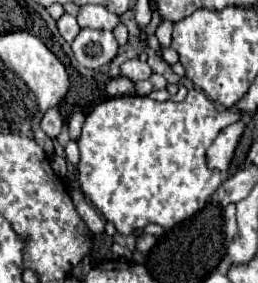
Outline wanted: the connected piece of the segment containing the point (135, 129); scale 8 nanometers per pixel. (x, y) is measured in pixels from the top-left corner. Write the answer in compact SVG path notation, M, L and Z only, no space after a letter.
M190 89L182 103L152 101L150 97L116 97L100 103L84 121L80 147L80 185L90 203L114 223L120 235L132 235L142 231L150 223L158 223L166 229L182 223L198 209L206 205L210 195L222 183L222 173L206 167L206 149L216 139L220 129L238 121L240 113L234 109L216 111L214 103L200 91Z

